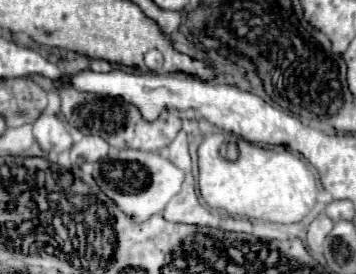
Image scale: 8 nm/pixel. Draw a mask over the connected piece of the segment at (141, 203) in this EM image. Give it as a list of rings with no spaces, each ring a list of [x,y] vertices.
[[[123,149],[109,153],[103,161],[93,165],[93,179],[101,187],[101,191],[115,201],[115,205],[129,215],[133,221],[143,223],[151,215],[161,213],[167,201],[179,193],[183,183],[183,171],[175,167],[169,159],[163,159],[157,153]]]

